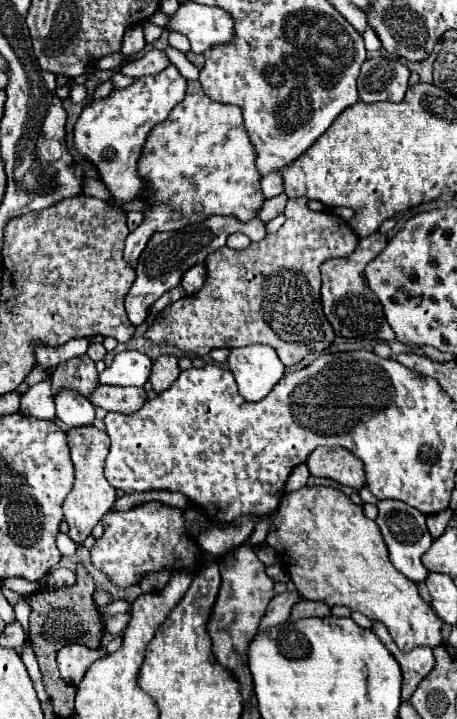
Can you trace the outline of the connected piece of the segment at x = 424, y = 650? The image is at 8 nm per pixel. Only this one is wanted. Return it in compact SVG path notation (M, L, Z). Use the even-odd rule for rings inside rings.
M374 623L374 633L386 645L386 649L394 655L394 659L398 661L398 665L402 669L402 701L408 701L412 697L414 689L418 687L418 681L422 681L422 677L426 677L434 669L432 649L430 647L418 647L410 653L402 653L394 645L388 629L382 623Z

